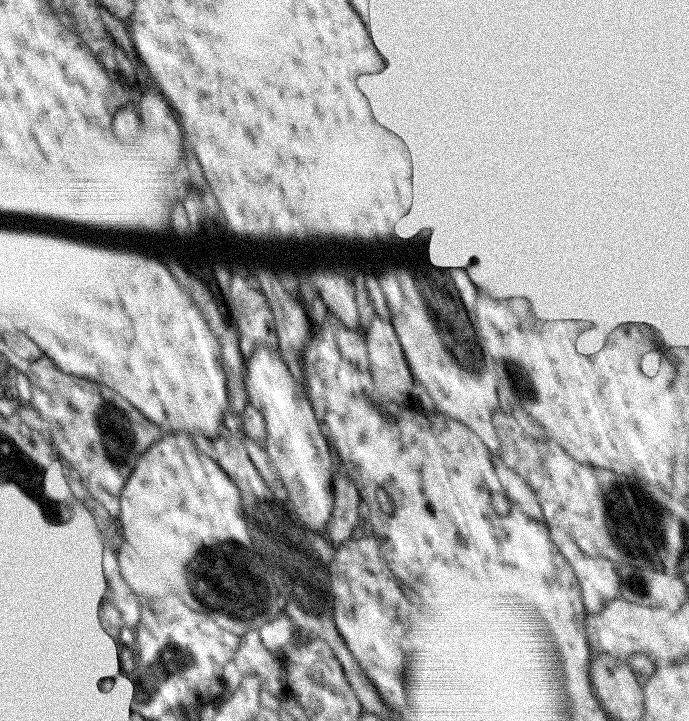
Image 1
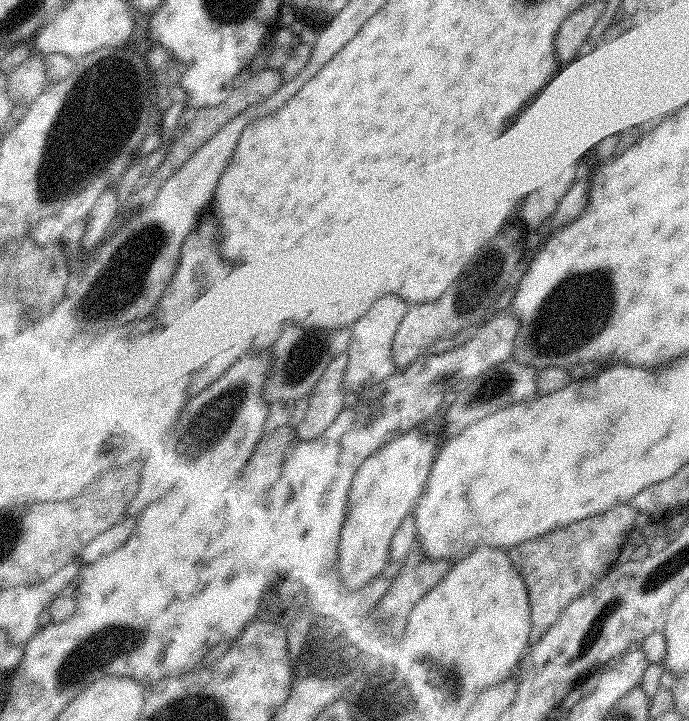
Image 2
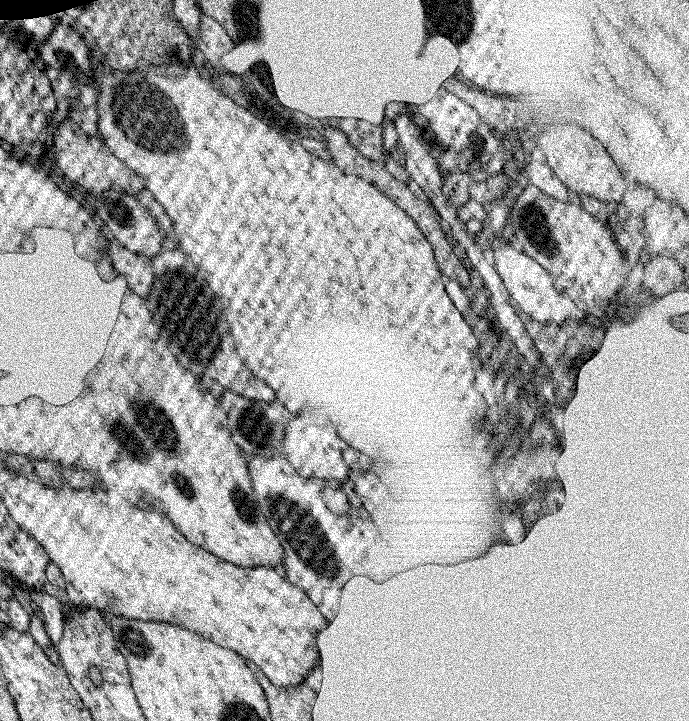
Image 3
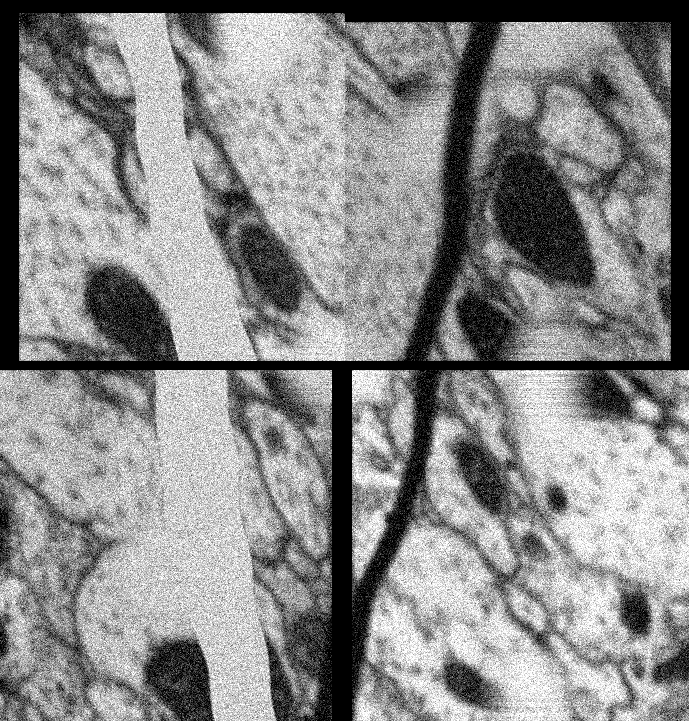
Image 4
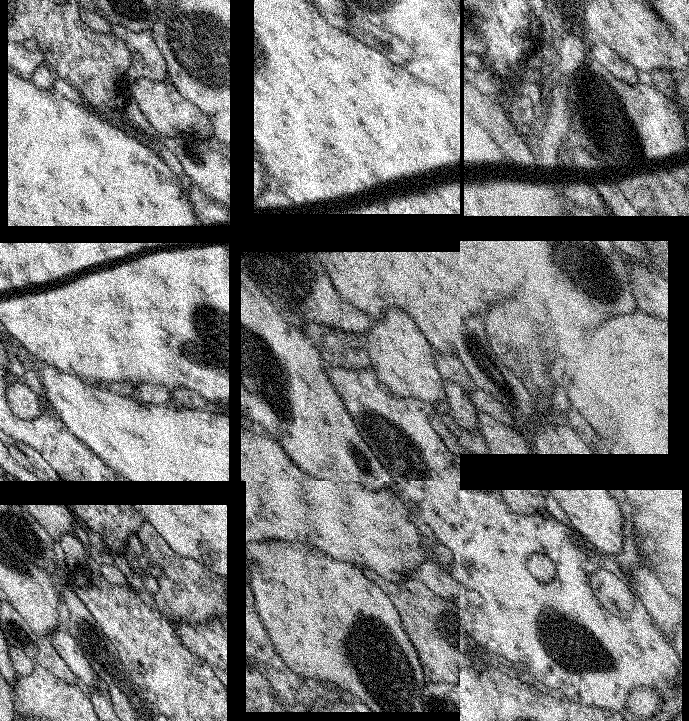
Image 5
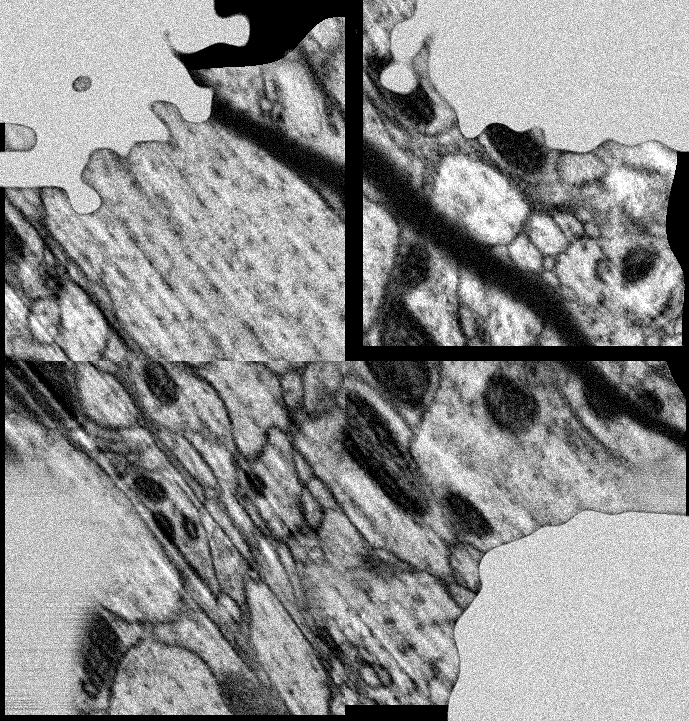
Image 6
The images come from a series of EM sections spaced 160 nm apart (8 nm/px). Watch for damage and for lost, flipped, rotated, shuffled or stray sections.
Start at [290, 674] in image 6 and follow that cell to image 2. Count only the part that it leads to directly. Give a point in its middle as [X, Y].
[385, 486]

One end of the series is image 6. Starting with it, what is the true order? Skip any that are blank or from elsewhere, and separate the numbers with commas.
6, 1, 2, 4, 5, 3

